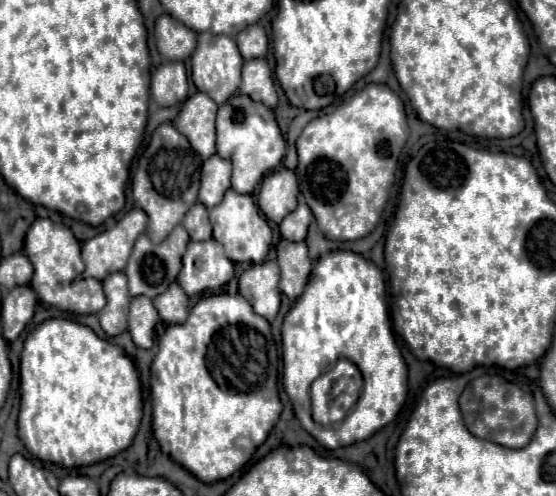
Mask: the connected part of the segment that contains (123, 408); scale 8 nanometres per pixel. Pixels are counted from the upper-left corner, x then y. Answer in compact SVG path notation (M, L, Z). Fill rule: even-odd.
M48 319L44 323L40 323L34 333L24 341L24 349L20 355L20 389L22 389L22 399L20 399L20 415L18 415L18 437L22 439L22 443L26 445L27 451L30 451L34 457L43 462L56 463L62 465L66 469L72 467L84 467L84 465L94 465L100 463L104 459L110 459L114 455L118 455L120 451L128 449L138 427L142 421L142 391L140 391L142 383L140 383L140 373L134 365L134 361L124 353L122 347L100 339L90 327L80 325L76 321L70 319Z

